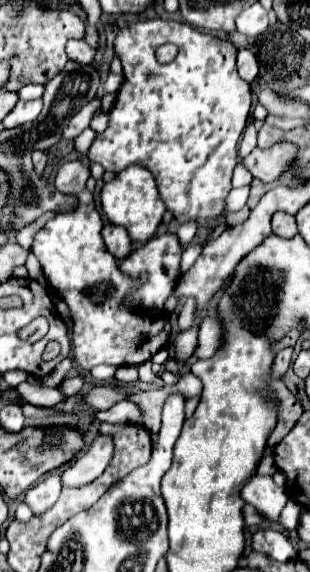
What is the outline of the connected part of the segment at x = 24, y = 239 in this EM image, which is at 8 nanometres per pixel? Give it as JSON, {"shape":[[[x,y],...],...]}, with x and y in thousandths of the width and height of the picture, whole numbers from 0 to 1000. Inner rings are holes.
{"shape":[[[148,371],[129,381],[123,381],[113,388],[87,393],[74,400],[68,400],[52,413],[58,427],[81,434],[97,435],[100,427],[106,425],[113,409],[145,395],[152,385],[168,383],[177,378],[177,371]]]}

